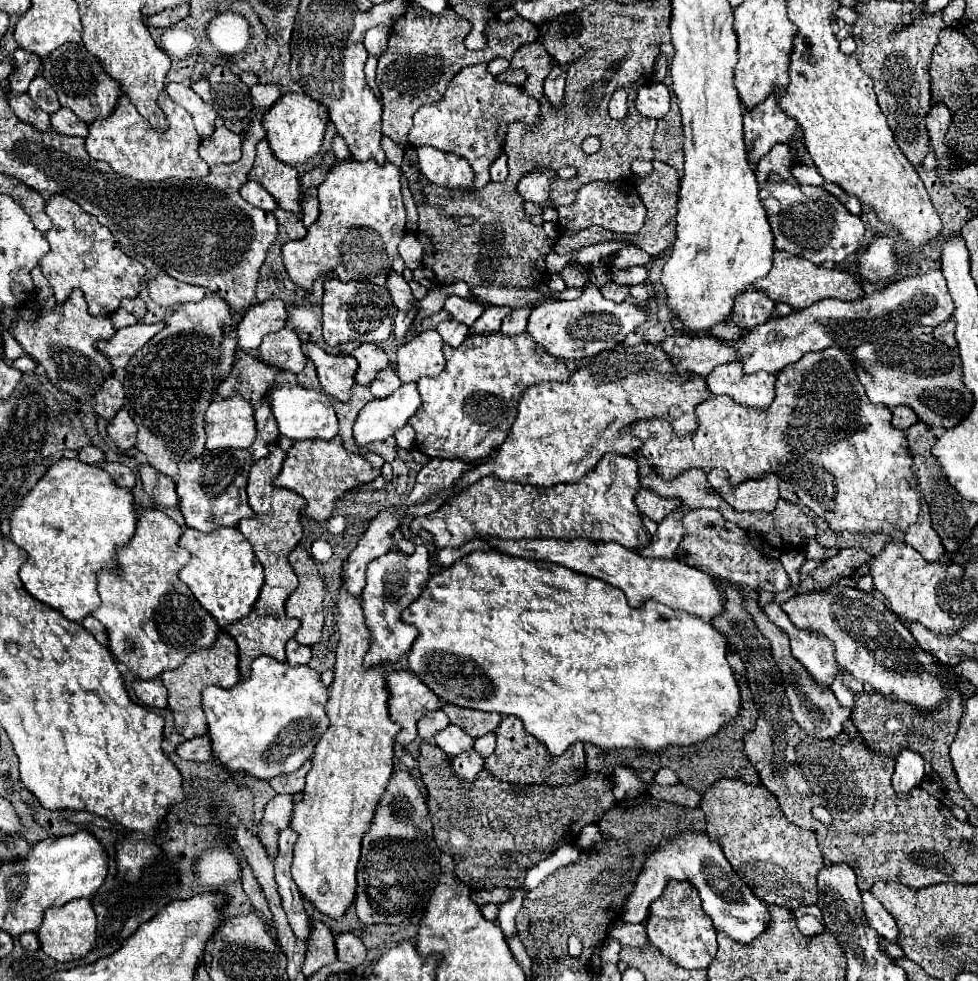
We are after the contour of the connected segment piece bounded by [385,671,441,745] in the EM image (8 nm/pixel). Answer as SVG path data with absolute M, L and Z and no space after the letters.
M387 671L385 685L389 691L389 717L401 725L395 743L407 745L417 737L417 721L427 711L441 707L439 697L411 671Z

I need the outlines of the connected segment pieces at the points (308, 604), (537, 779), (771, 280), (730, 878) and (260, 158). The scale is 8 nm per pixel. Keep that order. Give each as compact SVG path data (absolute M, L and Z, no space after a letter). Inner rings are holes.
M295 547L289 555L289 561L297 573L299 587L287 599L287 617L301 621L301 627L295 635L295 641L301 645L315 645L321 639L323 631L323 599L325 587L311 555L303 547Z
M503 717L497 725L497 747L489 759L485 759L485 769L493 773L499 781L507 781L513 785L571 785L585 775L585 751L583 743L573 743L561 757L549 757L545 747L525 731L521 719Z
M773 251L773 267L765 279L759 279L755 285L759 291L767 293L773 301L781 301L791 305L793 309L807 309L815 301L821 301L825 297L841 299L841 301L855 301L863 297L863 289L853 281L849 273L827 269L821 265L813 265L807 259L789 255L785 251Z
M687 829L675 837L665 839L649 859L645 859L643 871L637 875L637 883L633 885L633 891L629 895L627 905L623 905L623 921L615 921L607 937L619 941L621 945L631 945L631 947L647 947L649 937L643 927L643 921L647 919L647 909L653 899L661 895L669 879L677 881L689 881L693 887L697 887L699 897L703 901L703 911L713 919L715 929L725 931L729 937L741 941L741 943L751 943L757 935L761 935L767 927L769 911L767 903L761 901L759 897L753 895L753 891L745 885L745 881L739 879L739 875L731 869L729 861L723 855L723 849L719 847L717 841L713 841L707 833ZM631 923L641 923L641 925L631 925Z
M267 139L257 143L257 157L249 179L263 185L275 197L281 209L299 213L299 173L293 165L281 163L267 145Z

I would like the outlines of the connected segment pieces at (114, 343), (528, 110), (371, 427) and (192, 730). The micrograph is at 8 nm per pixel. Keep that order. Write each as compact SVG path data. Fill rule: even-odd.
M135 323L131 327L123 327L111 339L99 341L99 351L109 359L113 371L123 369L129 363L129 359L135 355L135 351L143 347L163 327L165 323L155 323L155 325Z
M477 63L461 69L449 83L441 101L423 105L409 131L409 145L423 147L431 145L441 151L457 153L469 161L475 171L473 189L489 183L489 165L499 157L505 145L505 129L513 121L535 125L539 119L539 101L525 95L525 91L511 83L497 81L489 71L487 63Z
M401 383L401 387L385 397L369 401L357 415L355 421L355 441L357 445L369 445L373 441L383 441L401 429L411 415L421 407L421 397L417 383Z
M221 631L209 649L201 649L201 651L189 655L189 659L185 659L185 663L173 671L161 673L161 679L169 691L167 703L169 703L169 709L173 711L173 721L175 721L177 733L181 733L185 739L193 739L193 735L207 733L207 723L205 723L205 715L201 709L201 693L209 685L217 685L217 687L237 685L241 681L237 663L239 663L237 645L227 631Z

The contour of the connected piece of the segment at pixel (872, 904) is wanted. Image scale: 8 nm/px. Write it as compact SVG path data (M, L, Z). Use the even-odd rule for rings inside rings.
M867 891L861 895L863 899L863 911L865 911L865 919L867 923L879 931L881 937L897 943L897 925L895 919L883 909L883 905Z

